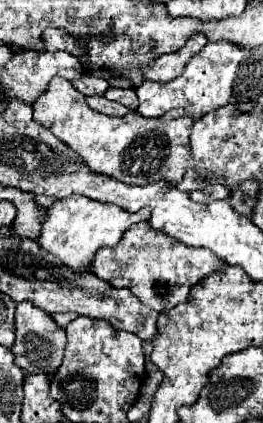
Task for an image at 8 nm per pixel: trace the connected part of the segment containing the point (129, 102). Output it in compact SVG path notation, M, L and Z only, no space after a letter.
M108 89L108 99L110 101L120 101L130 111L138 109L138 99L136 99L134 89Z

